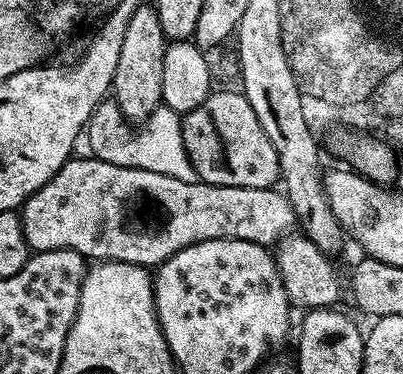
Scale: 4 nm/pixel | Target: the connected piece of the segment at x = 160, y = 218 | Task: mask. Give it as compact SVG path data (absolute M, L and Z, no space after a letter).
M77 155L66 161L46 185L25 200L19 212L30 250L42 253L52 249L74 249L86 259L122 261L146 267L162 265L171 259L171 255L183 251L183 247L211 239L243 239L273 247L294 232L298 224L292 205L280 188L223 187L209 185L200 179L183 182L169 175L116 166L92 155Z

